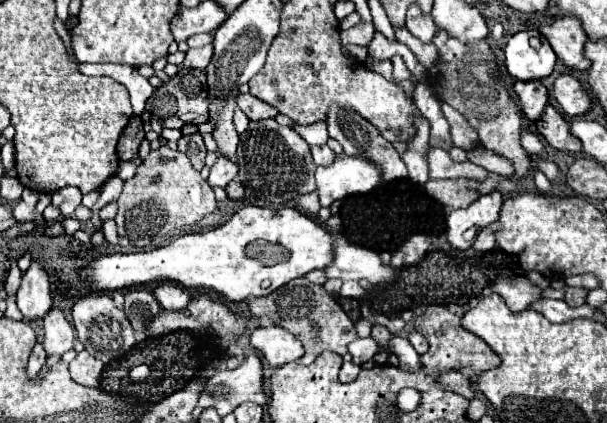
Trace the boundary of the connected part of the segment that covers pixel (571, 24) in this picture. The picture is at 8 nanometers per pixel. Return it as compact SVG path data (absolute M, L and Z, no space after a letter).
M562 17L556 19L550 25L542 25L538 29L554 49L556 57L570 69L586 71L590 67L590 61L584 57L584 43L586 33L582 31L582 25L576 17Z

